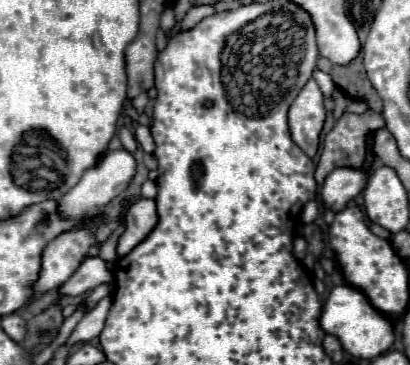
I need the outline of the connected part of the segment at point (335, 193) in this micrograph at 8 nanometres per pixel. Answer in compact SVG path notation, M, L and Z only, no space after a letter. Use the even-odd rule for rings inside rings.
M336 168L326 176L322 186L322 200L326 208L340 212L350 200L354 200L368 182L368 170L364 168Z

